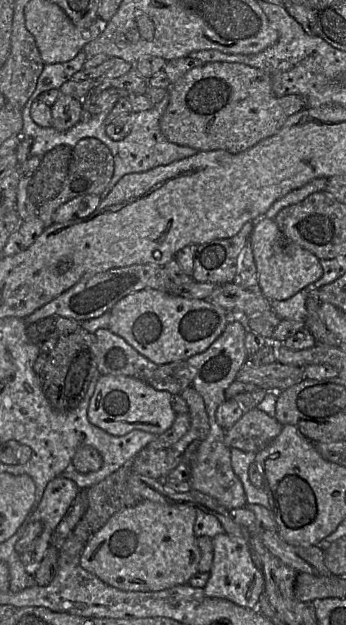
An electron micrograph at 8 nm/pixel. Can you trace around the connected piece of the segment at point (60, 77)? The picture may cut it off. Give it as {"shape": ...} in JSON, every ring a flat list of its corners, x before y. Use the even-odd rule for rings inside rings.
{"shape":[[81,51,72,60,55,63,45,64,40,74,36,88,28,101,37,100,38,96,51,89,59,89,63,83,71,80,72,76,83,69,87,55],[49,79,48,83,45,80]]}

